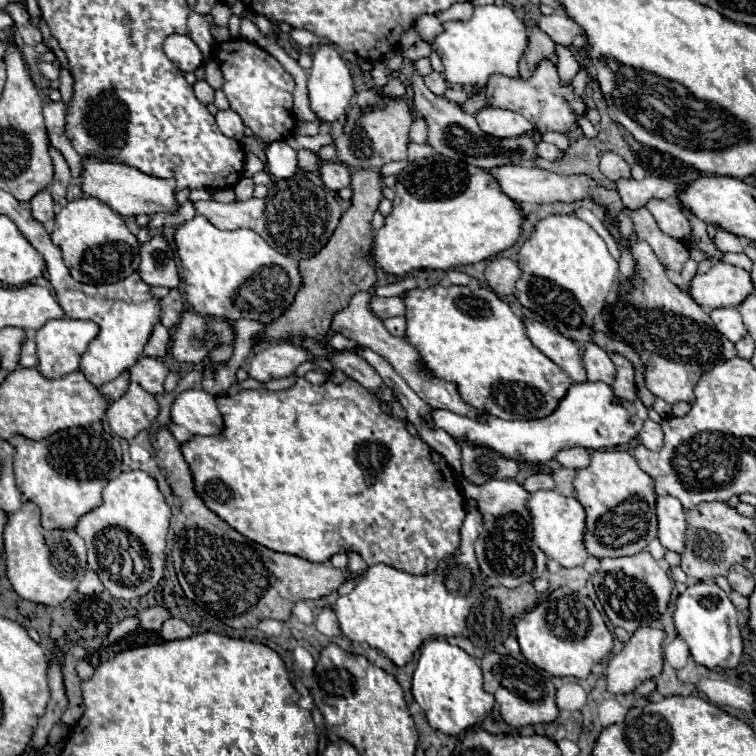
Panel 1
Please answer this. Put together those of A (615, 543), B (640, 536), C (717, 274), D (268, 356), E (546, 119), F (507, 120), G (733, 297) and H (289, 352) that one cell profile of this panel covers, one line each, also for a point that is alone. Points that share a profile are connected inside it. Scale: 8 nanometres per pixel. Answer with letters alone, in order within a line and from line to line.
A B
C G
D H
E
F

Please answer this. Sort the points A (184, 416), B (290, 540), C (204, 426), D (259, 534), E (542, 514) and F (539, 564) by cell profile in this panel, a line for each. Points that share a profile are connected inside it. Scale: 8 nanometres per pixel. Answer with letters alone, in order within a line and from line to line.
A C
B D
E
F

